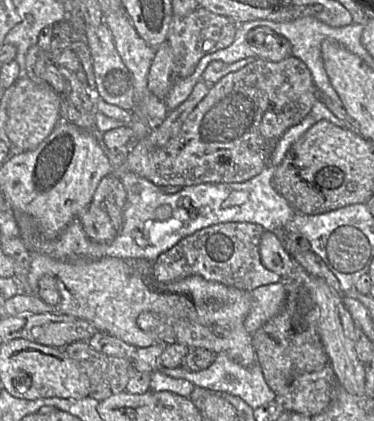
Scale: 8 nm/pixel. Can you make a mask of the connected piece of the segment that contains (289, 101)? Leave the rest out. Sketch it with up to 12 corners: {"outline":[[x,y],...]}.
{"outline":[[300,59],[254,60],[212,84],[164,146],[125,170],[158,187],[246,182],[310,113]]}

